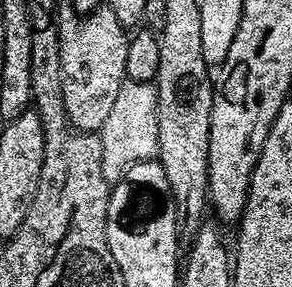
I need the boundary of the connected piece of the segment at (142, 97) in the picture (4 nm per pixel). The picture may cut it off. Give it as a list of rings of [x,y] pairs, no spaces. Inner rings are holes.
[[[129,81],[122,85],[120,95],[108,114],[101,130],[102,165],[104,178],[111,182],[121,180],[122,175],[136,162],[152,160],[158,154],[158,123],[156,106],[158,90],[153,83]]]

